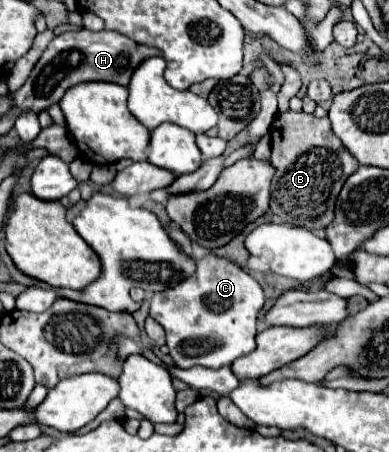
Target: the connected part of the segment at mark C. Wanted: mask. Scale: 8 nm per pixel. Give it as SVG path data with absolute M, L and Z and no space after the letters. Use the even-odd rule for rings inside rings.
M217 255L197 259L195 273L151 299L149 315L165 329L171 357L181 369L195 365L219 369L255 349L257 315L265 305L261 285L239 265Z

